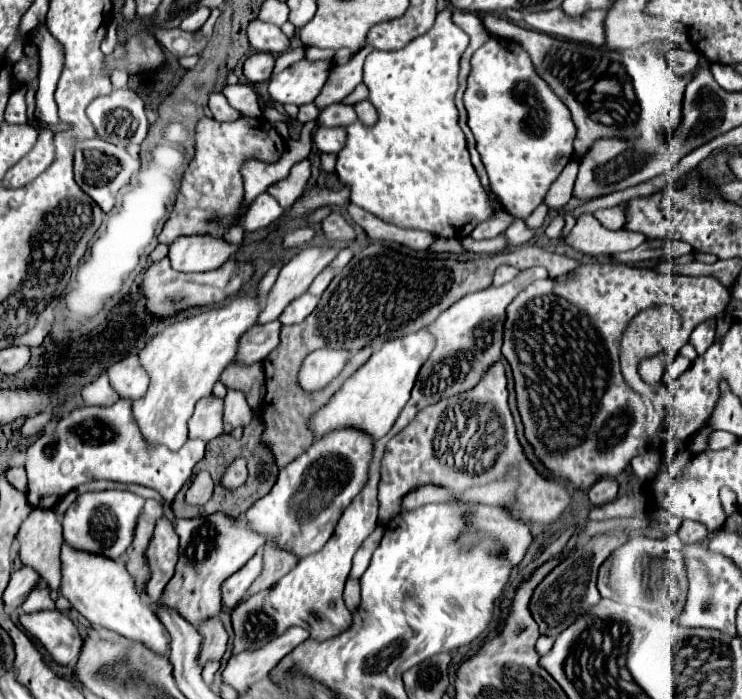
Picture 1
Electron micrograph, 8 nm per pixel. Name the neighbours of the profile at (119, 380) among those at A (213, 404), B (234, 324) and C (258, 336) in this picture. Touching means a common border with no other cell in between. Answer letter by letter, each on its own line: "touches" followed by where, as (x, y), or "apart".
A: apart
B: touches (147, 377)
C: apart

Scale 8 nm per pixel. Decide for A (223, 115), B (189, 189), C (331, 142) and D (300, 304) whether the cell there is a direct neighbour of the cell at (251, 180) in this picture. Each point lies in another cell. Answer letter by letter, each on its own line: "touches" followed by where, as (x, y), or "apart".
A: apart
B: touches (259, 161)
C: touches (312, 135)
D: apart

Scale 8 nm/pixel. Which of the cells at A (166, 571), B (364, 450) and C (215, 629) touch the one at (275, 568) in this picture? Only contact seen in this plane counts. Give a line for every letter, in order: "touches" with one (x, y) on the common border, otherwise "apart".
A: apart
B: touches (283, 550)
C: apart

